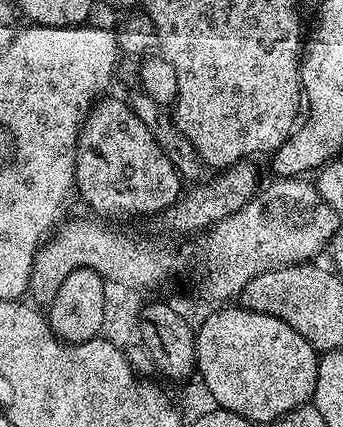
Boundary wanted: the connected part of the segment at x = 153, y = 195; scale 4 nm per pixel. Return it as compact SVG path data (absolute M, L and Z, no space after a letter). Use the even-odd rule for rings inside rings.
M100 99L92 107L79 129L75 159L77 196L96 212L96 217L107 222L127 220L130 216L158 217L179 199L181 175L130 103L126 99L107 99Z

